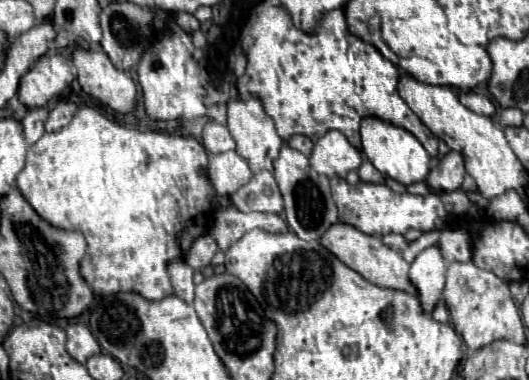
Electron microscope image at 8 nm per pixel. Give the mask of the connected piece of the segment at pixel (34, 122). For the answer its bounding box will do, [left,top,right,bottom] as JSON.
[21,97,59,145]

